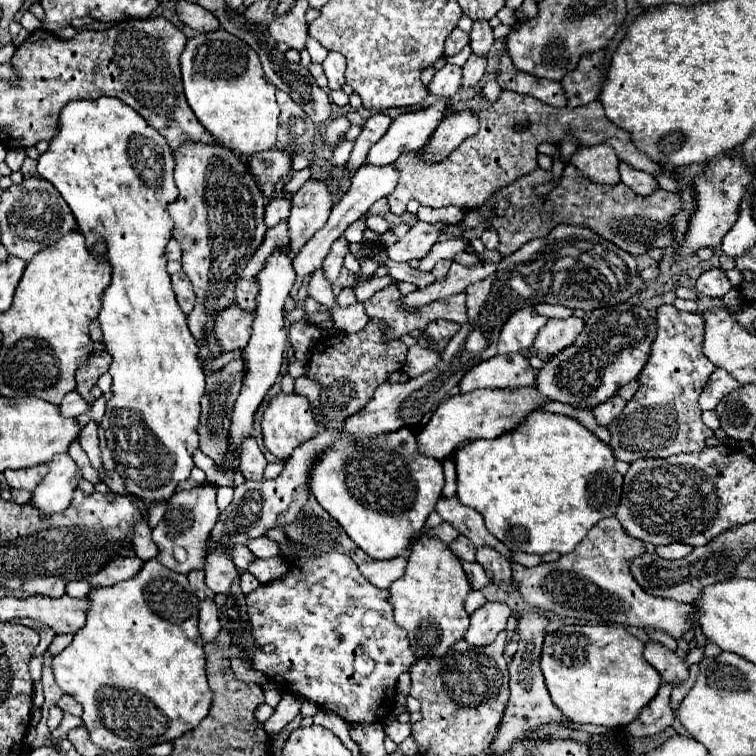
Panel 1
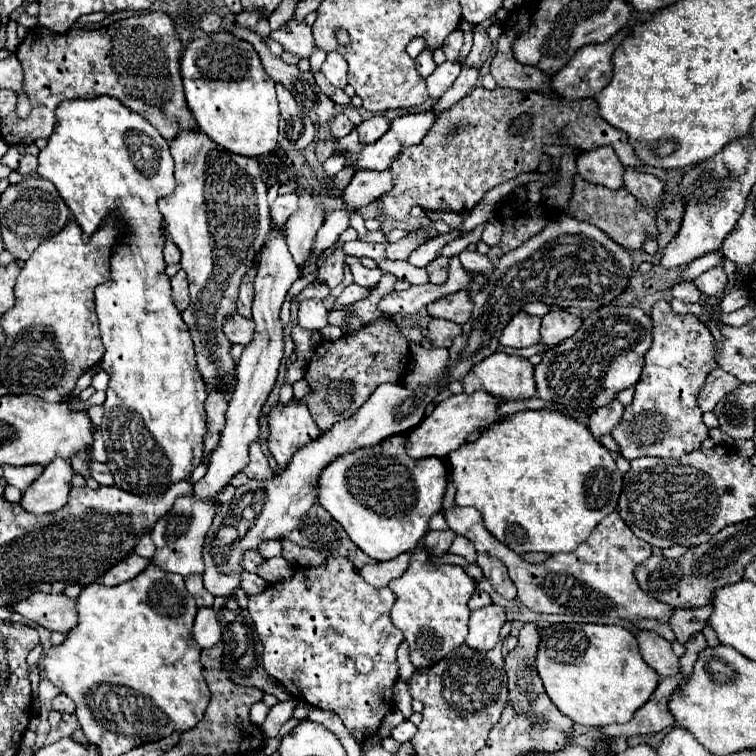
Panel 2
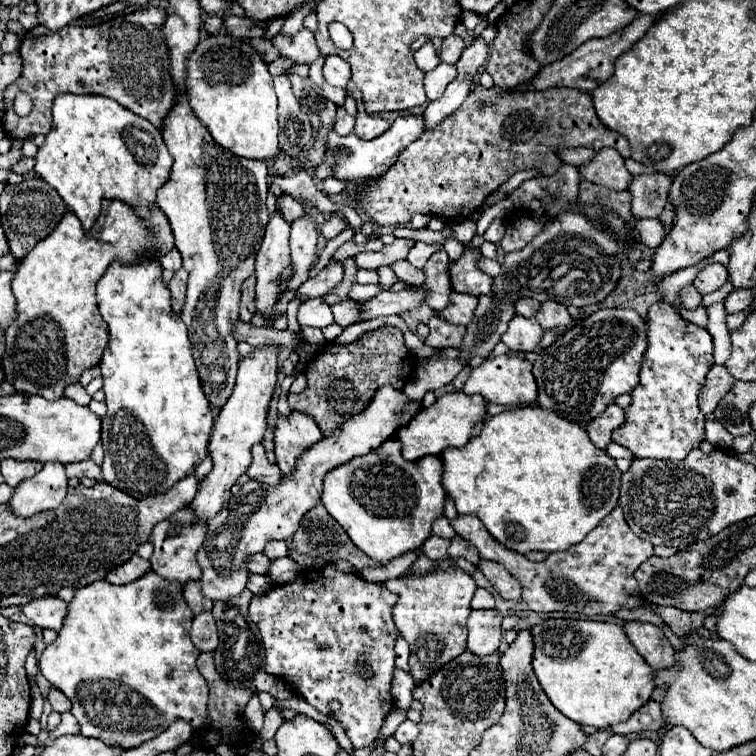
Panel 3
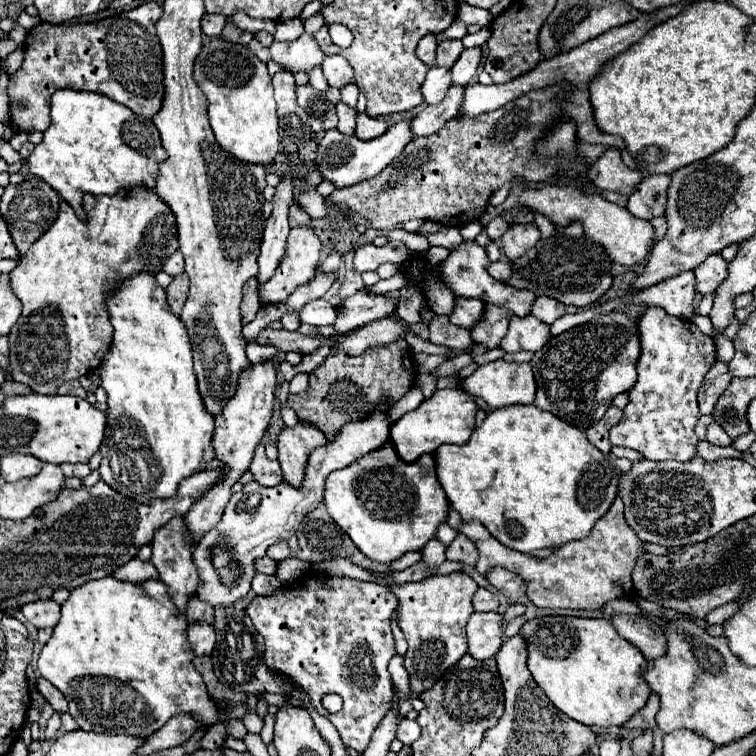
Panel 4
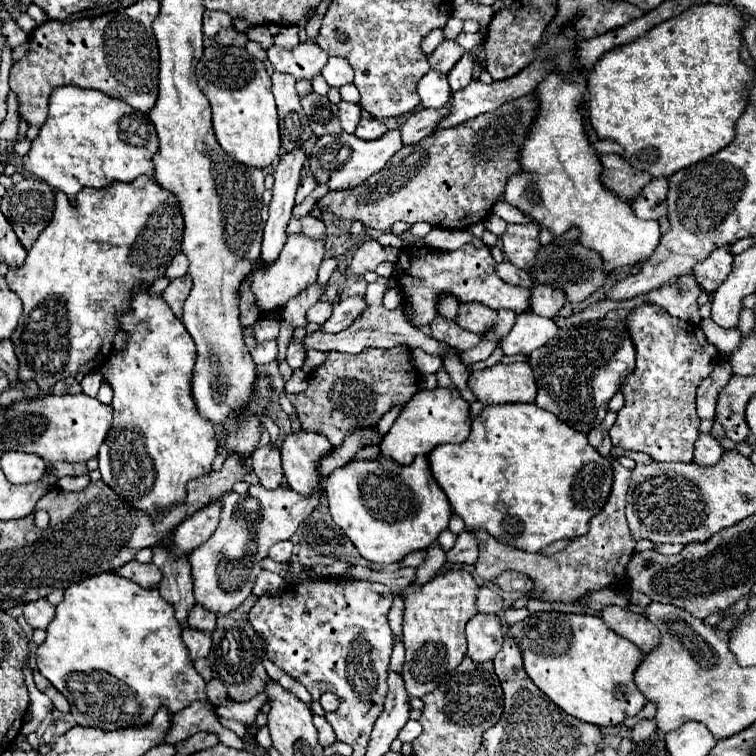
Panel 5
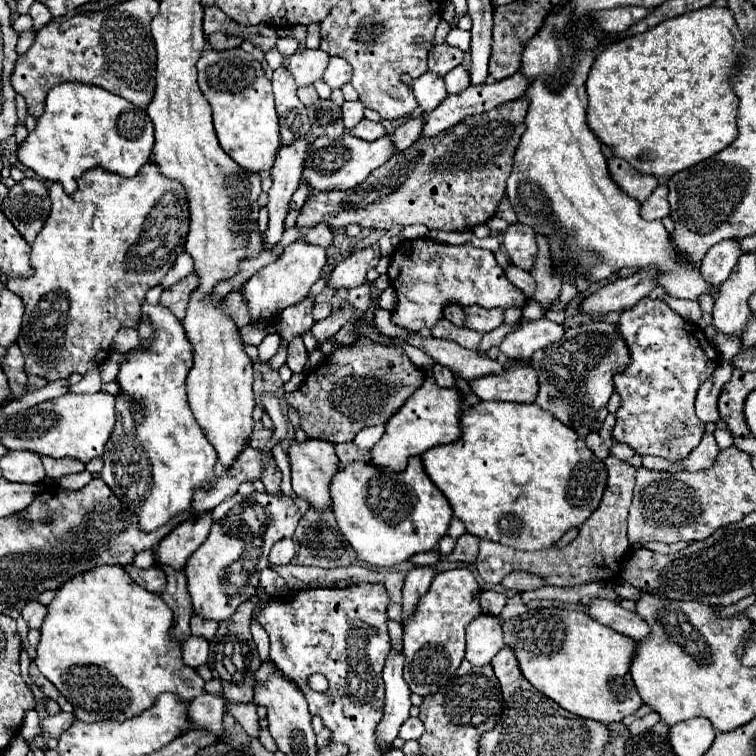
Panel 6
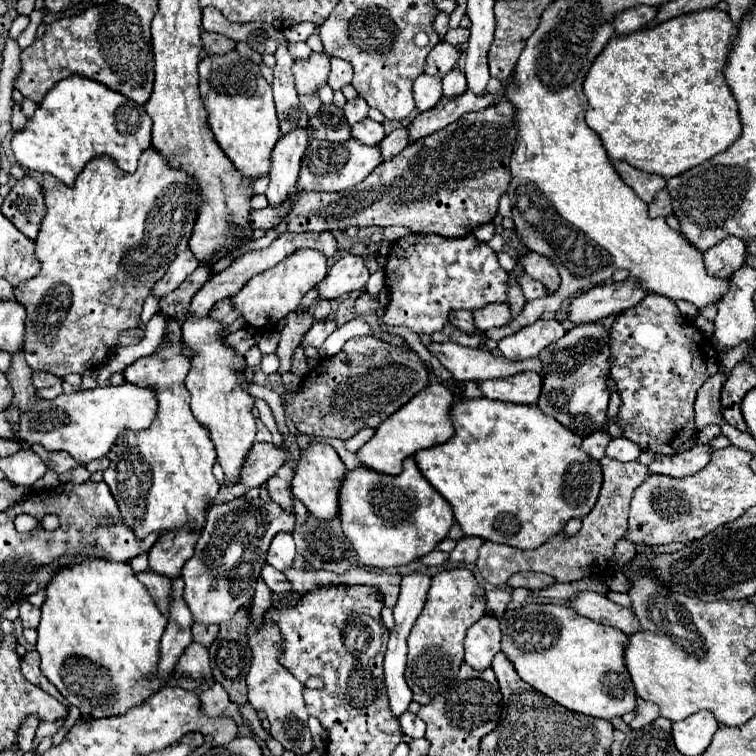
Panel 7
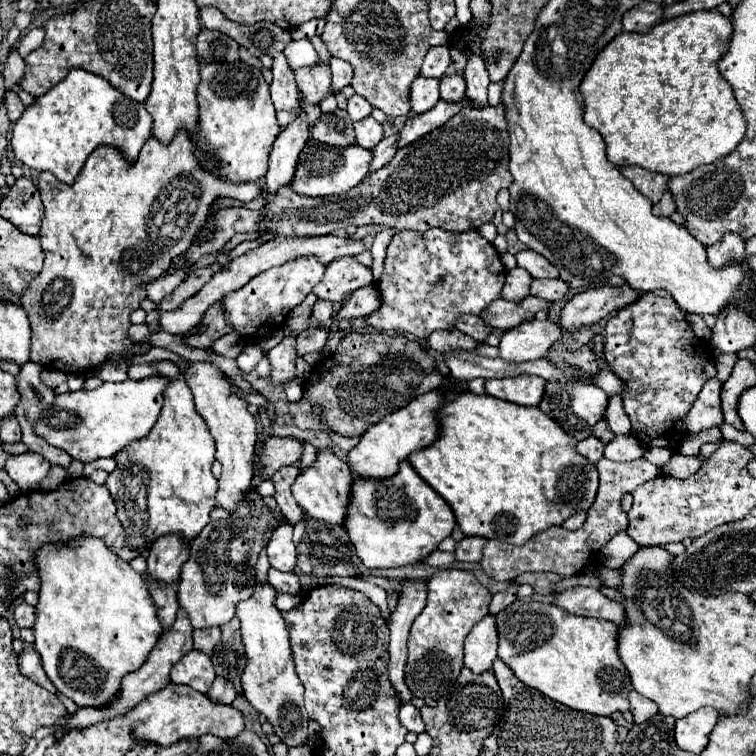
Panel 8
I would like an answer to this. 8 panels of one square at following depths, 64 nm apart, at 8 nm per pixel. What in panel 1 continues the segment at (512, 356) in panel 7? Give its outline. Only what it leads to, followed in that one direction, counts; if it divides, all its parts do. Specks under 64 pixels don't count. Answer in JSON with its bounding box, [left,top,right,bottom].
[498,306,548,354]

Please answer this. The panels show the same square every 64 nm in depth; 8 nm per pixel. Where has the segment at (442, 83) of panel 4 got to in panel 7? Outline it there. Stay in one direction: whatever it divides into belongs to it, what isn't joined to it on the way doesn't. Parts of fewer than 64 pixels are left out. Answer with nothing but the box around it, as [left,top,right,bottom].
[414,74,442,112]

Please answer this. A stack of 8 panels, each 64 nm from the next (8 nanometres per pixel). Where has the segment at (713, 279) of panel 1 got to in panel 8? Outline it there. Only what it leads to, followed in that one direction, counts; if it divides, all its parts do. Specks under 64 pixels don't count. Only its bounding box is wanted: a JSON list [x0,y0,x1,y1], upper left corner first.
[706,232,746,268]

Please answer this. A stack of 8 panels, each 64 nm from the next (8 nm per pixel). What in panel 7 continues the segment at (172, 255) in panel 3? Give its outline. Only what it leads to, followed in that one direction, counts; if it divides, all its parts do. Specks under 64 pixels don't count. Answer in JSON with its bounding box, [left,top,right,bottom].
[152,250,198,298]

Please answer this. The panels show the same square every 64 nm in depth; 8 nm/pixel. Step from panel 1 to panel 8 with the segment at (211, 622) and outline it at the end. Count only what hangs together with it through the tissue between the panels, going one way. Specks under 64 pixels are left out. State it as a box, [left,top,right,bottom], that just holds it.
[170,650,216,692]

